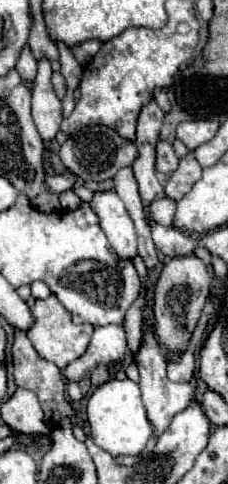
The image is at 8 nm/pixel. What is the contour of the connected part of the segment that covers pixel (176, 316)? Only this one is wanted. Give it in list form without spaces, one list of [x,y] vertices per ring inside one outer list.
[[[190,254],[182,258],[172,258],[164,264],[160,278],[154,290],[154,318],[156,318],[156,334],[164,348],[188,348],[192,332],[198,324],[206,298],[210,294],[212,278],[206,270],[206,264]]]

